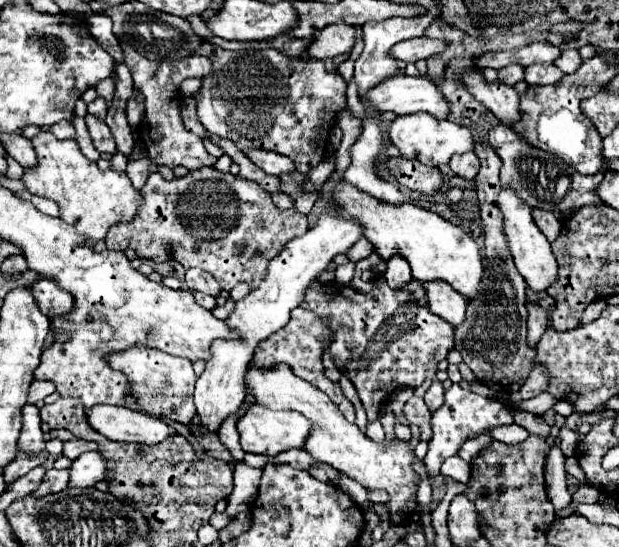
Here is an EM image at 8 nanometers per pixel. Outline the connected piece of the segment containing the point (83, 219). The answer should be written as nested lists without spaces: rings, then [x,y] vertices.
[[[39,132],[33,140],[37,152],[37,168],[23,174],[23,184],[31,194],[55,200],[59,204],[59,218],[73,224],[87,242],[95,244],[105,238],[107,230],[119,222],[131,222],[143,204],[139,190],[133,188],[125,172],[103,172],[91,160],[87,160],[75,140],[59,140],[51,132]]]

